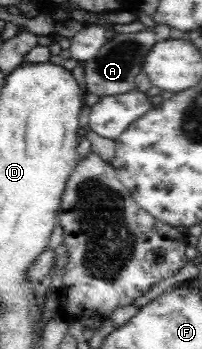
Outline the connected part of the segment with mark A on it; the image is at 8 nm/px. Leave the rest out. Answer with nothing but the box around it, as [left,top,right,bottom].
[85,25,157,96]

